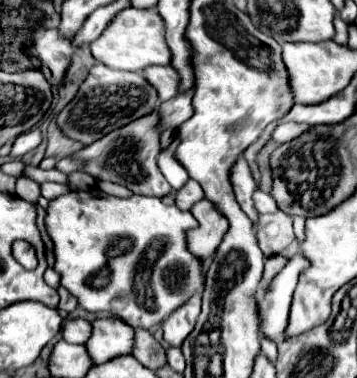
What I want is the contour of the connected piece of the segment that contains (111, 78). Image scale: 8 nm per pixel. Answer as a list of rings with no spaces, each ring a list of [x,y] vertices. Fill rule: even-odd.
[[[97,63],[89,71],[83,85],[79,87],[75,99],[57,115],[57,125],[67,137],[89,145],[105,137],[109,131],[153,113],[155,107],[157,107],[157,91],[141,73],[117,71]]]

